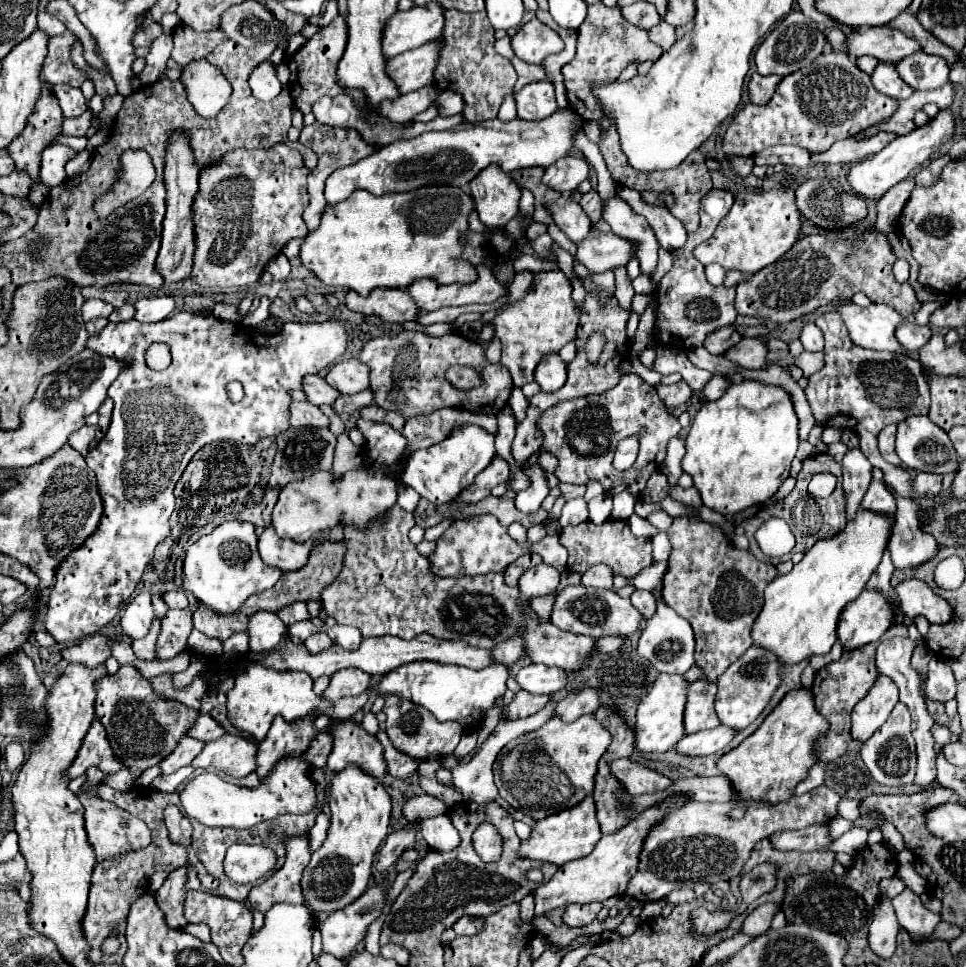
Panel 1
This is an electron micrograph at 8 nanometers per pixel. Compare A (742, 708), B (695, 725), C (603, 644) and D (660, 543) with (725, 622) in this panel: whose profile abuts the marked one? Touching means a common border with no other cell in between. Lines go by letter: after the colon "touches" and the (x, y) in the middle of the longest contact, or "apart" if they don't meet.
A: touches (733, 663)
B: touches (709, 681)
C: apart
D: touches (670, 545)

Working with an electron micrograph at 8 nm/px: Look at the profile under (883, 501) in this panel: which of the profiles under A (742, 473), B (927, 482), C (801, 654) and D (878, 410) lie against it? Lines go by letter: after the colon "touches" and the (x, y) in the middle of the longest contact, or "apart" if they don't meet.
A: apart
B: apart
C: touches (876, 513)
D: touches (886, 484)

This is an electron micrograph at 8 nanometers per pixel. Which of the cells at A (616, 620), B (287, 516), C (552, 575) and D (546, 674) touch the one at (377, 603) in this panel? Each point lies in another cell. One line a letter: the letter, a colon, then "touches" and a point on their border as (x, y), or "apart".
A: touches (571, 631)
B: touches (371, 521)
C: touches (519, 596)
D: touches (549, 666)

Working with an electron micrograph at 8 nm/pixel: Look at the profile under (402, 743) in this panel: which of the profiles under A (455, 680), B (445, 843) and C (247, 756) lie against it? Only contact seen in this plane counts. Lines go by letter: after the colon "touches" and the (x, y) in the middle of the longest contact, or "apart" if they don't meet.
A: touches (426, 709)
B: apart
C: apart

